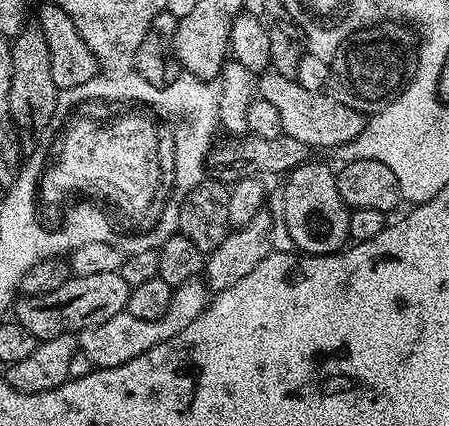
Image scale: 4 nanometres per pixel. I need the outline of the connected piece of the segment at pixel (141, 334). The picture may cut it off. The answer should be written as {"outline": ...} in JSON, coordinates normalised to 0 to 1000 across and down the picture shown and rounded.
{"outline":[[[448,650],[419,657],[385,674],[374,732],[365,732],[365,742],[347,751],[312,751],[312,742],[274,732],[249,742],[249,751],[232,751],[232,761],[176,775],[176,824],[196,836],[196,845],[205,845],[209,862],[223,869],[285,854],[285,845],[303,845],[303,836],[330,826],[330,817],[347,817],[347,808],[365,808],[365,798],[383,798],[383,789],[410,779],[410,770],[419,770],[419,761],[428,761],[428,751],[437,751],[437,742],[445,742],[468,716],[470,697],[472,683]]]}

